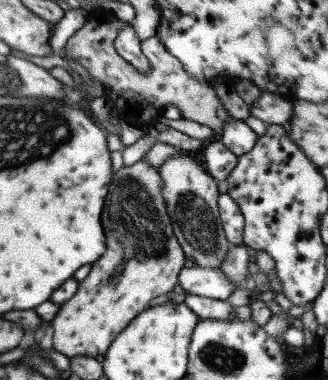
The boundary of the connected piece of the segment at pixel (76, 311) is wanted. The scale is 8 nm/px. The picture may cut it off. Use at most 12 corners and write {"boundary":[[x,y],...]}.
{"boundary":[[148,161],[122,164],[106,252],[52,318],[52,350],[103,355],[183,270]]}

